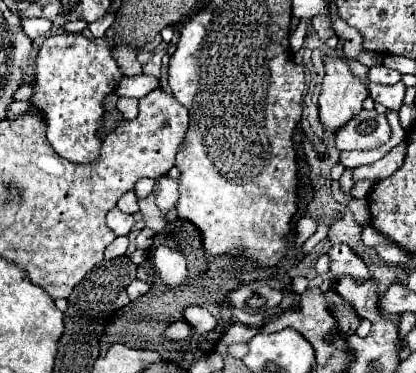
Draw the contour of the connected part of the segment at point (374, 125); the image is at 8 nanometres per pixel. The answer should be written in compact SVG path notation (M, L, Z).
M361 111L351 121L347 121L335 133L335 145L339 151L353 151L353 149L375 149L387 143L391 137L391 127L387 117L373 111Z

